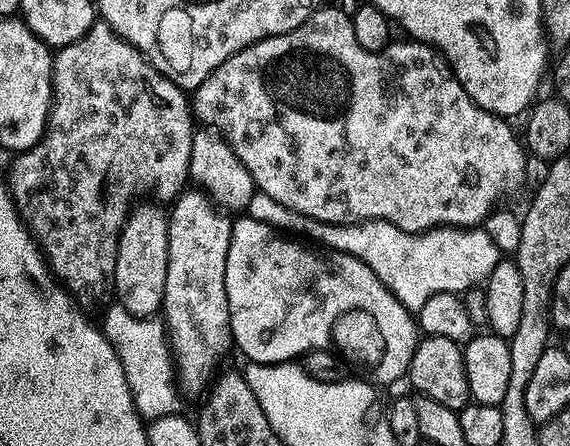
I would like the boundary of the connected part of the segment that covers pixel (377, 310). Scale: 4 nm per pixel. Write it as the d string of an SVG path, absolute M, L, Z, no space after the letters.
M236 218L232 222L229 257L225 261L225 297L229 297L231 338L234 346L239 346L244 360L285 363L298 360L309 351L326 351L333 345L334 350L354 370L356 367L360 371L358 374L364 380L376 385L395 383L399 378L402 380L415 352L417 323L377 277L377 273L346 251L328 250L324 253L322 250L319 252L311 247L302 247L294 243L291 237L279 239L280 232L267 224L270 222L254 218Z

